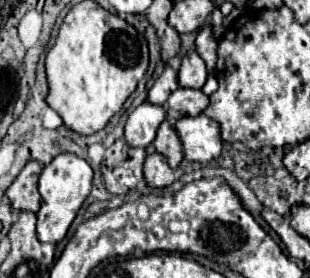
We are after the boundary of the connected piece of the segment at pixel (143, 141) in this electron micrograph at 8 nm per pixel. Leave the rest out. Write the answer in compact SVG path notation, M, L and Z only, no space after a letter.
M149 101L141 103L133 109L125 123L125 141L131 147L147 147L153 143L159 125L167 119L167 111L163 105L153 105Z

